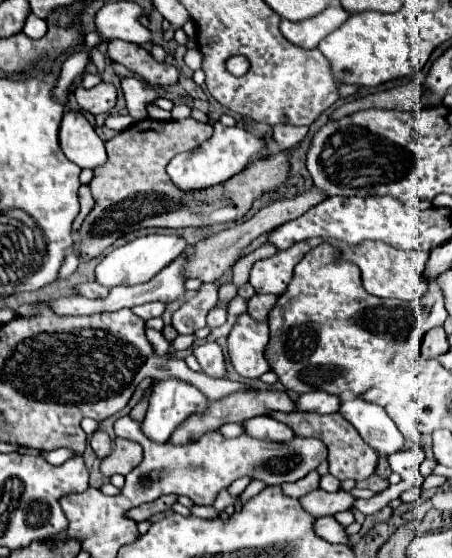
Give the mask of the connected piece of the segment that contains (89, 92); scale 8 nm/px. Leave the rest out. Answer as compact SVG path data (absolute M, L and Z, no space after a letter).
M100 83L94 89L78 87L74 97L78 105L92 115L110 113L110 109L116 105L116 87L112 83Z

